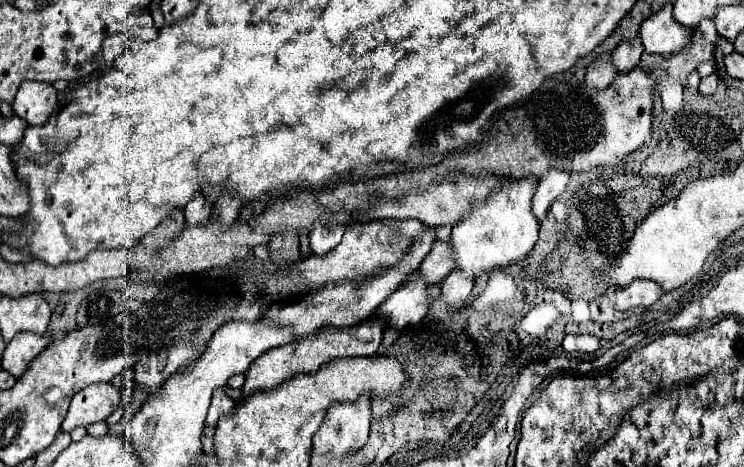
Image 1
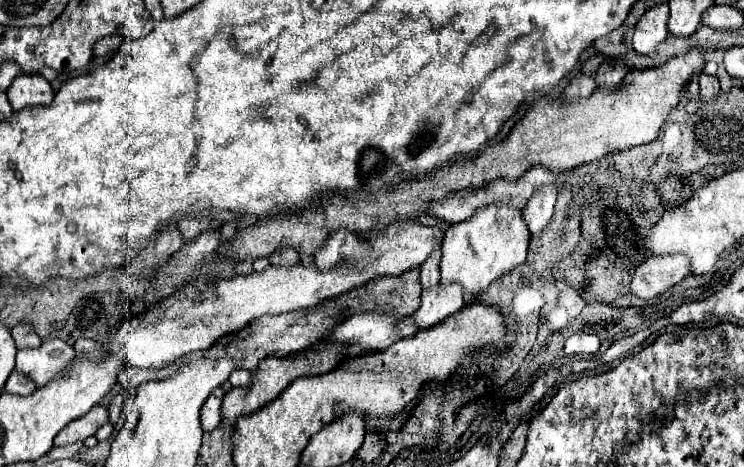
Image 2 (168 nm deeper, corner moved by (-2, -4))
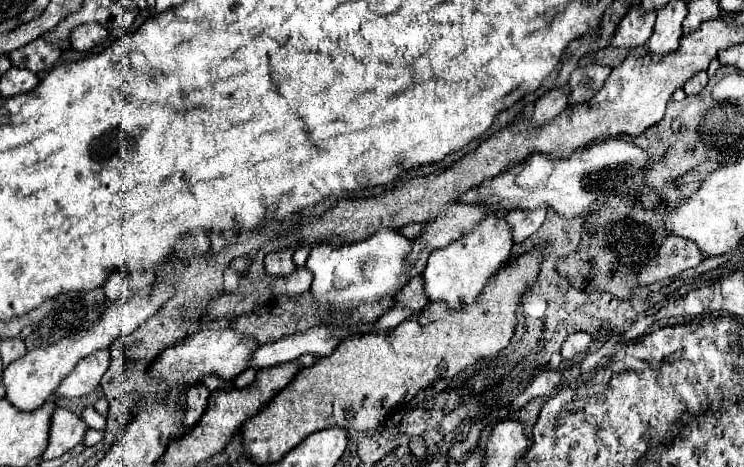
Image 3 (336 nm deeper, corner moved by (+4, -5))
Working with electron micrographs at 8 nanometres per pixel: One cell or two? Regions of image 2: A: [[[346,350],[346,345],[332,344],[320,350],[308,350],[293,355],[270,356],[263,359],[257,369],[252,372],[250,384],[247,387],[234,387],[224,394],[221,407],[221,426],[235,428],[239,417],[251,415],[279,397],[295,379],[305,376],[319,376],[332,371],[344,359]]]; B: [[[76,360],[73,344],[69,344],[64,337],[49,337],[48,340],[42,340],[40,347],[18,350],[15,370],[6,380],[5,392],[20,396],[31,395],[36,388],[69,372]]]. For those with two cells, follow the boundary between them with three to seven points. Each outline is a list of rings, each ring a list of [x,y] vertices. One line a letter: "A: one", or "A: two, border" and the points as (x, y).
A: one
B: two, border (15, 370), (27, 374), (39, 386)

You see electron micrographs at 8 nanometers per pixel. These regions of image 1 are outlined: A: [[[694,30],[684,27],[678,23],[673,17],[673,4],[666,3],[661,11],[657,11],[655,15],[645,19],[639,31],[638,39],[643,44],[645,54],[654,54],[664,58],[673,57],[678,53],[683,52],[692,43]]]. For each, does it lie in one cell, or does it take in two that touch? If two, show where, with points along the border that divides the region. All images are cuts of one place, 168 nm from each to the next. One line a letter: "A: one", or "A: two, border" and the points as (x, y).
A: one

